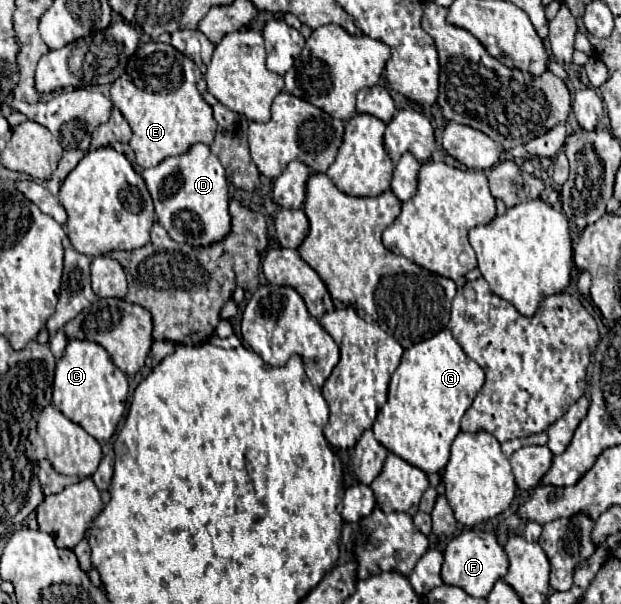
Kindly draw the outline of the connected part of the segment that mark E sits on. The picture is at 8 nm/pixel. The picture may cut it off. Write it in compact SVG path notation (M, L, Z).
M146 42L128 60L126 72L112 84L110 98L134 132L130 146L138 166L156 166L168 156L184 154L198 142L212 144L218 124L198 92L200 75L196 64L170 44Z

